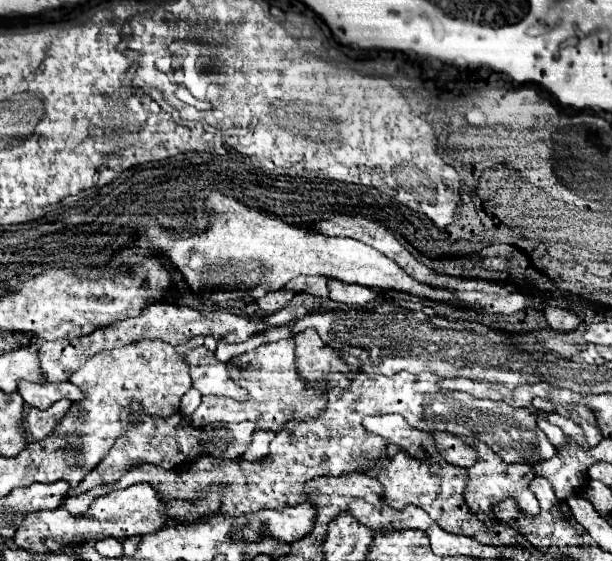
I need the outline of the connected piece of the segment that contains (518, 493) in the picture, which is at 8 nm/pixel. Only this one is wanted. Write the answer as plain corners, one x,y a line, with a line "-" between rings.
465,437
467,441
475,441
475,447
479,449
479,461
469,467
469,487
465,493
465,501
469,503
471,511
483,521
483,523
493,523
497,525
497,519
493,517
493,507
497,503
501,503
501,499
515,499
517,507
521,507
521,511
525,511
527,515
537,515
539,513
539,503
533,495
533,491
529,489
529,483
533,481
535,473
531,469
531,465
507,465
501,461
501,457
485,443

